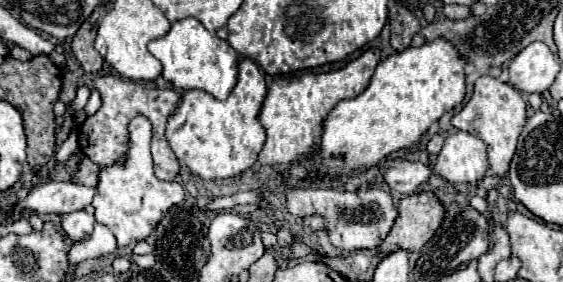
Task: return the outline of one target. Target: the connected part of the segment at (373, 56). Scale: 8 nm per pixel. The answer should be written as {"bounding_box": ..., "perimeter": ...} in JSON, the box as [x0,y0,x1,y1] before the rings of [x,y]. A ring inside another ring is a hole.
{"bounding_box":[259,48,379,166],"perimeter":[[[369,48],[357,60],[351,60],[347,66],[333,72],[293,74],[280,76],[271,84],[267,98],[263,102],[259,120],[267,130],[267,142],[259,152],[259,162],[277,166],[277,164],[293,164],[303,162],[313,156],[321,142],[323,122],[329,112],[337,106],[339,100],[359,96],[367,86],[379,62],[379,50]],[[355,90],[355,94],[353,94]]]}

